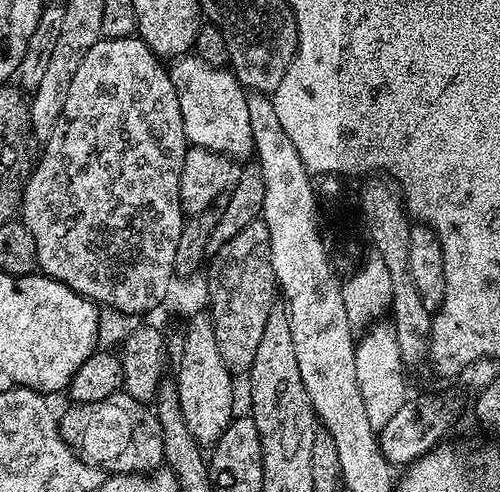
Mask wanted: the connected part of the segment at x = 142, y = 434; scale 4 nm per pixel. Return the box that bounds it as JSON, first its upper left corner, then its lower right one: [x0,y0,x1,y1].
[58,391,164,475]

